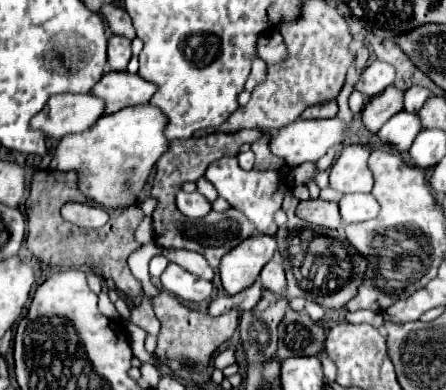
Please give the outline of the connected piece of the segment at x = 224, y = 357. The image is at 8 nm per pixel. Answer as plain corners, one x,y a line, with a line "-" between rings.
228,348
228,350
224,350
224,352
220,352
220,354
216,356
214,366
220,368
220,370
224,370
226,366
230,366
230,364
234,364
234,362
236,362
236,350
234,350
234,348

